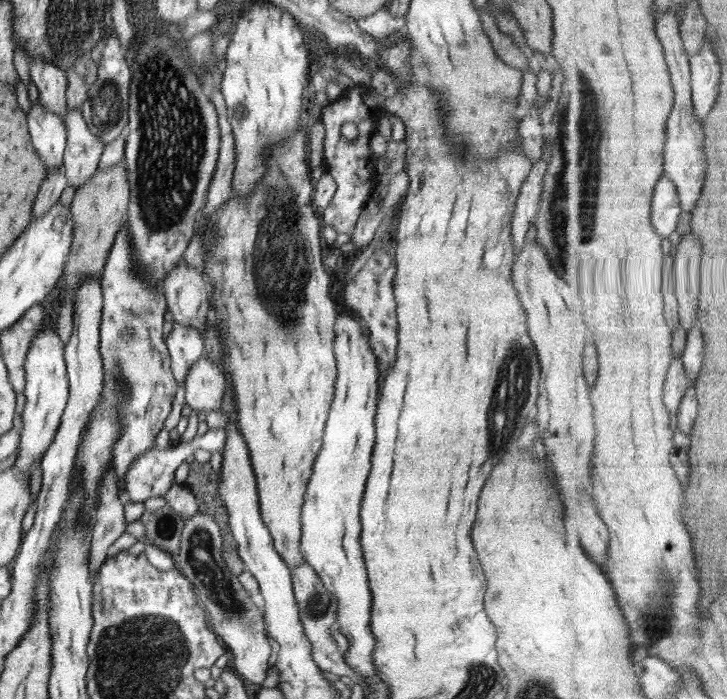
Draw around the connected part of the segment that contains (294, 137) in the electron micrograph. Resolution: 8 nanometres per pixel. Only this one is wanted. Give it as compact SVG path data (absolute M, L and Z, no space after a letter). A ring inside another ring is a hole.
M305 105L301 110L301 120L297 130L287 134L287 138L269 144L265 148L267 156L266 174L257 182L255 189L250 196L233 196L224 206L224 211L215 224L212 224L214 231L214 247L210 249L210 257L204 262L203 275L209 286L209 308L216 314L216 326L219 326L219 337L223 340L225 357L223 358L223 372L227 375L229 385L232 386L232 393L237 402L237 424L239 431L246 441L251 465L257 482L257 493L259 496L259 511L264 525L270 531L273 538L273 545L288 565L288 568L296 568L305 562L305 558L300 550L302 534L301 510L304 497L307 491L307 484L313 471L315 458L320 452L323 443L323 432L329 415L329 410L335 395L335 384L338 376L337 362L333 351L334 326L336 324L336 305L338 300L331 297L330 277L326 273L326 266L322 263L322 242L320 240L320 227L323 225L314 213L310 201L313 200L314 181L310 177L308 160L306 160L305 142L308 142L310 124L320 121L310 115L309 105Z

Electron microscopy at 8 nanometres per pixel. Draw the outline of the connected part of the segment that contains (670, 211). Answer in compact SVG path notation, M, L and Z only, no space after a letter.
M666 175L658 185L654 203L654 224L664 238L669 238L678 230L685 207L677 182Z

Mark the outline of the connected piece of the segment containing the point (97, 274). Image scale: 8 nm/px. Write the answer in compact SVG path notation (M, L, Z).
M124 158L117 165L113 165L105 171L96 169L95 173L75 191L70 206L75 222L72 245L70 245L70 253L63 276L65 292L63 301L55 313L55 329L64 344L70 340L74 327L75 292L78 290L78 286L82 286L84 280L98 280L98 284L101 284L106 257L110 254L110 248L114 246L114 239L122 228L124 217L127 216L129 198L130 187Z

